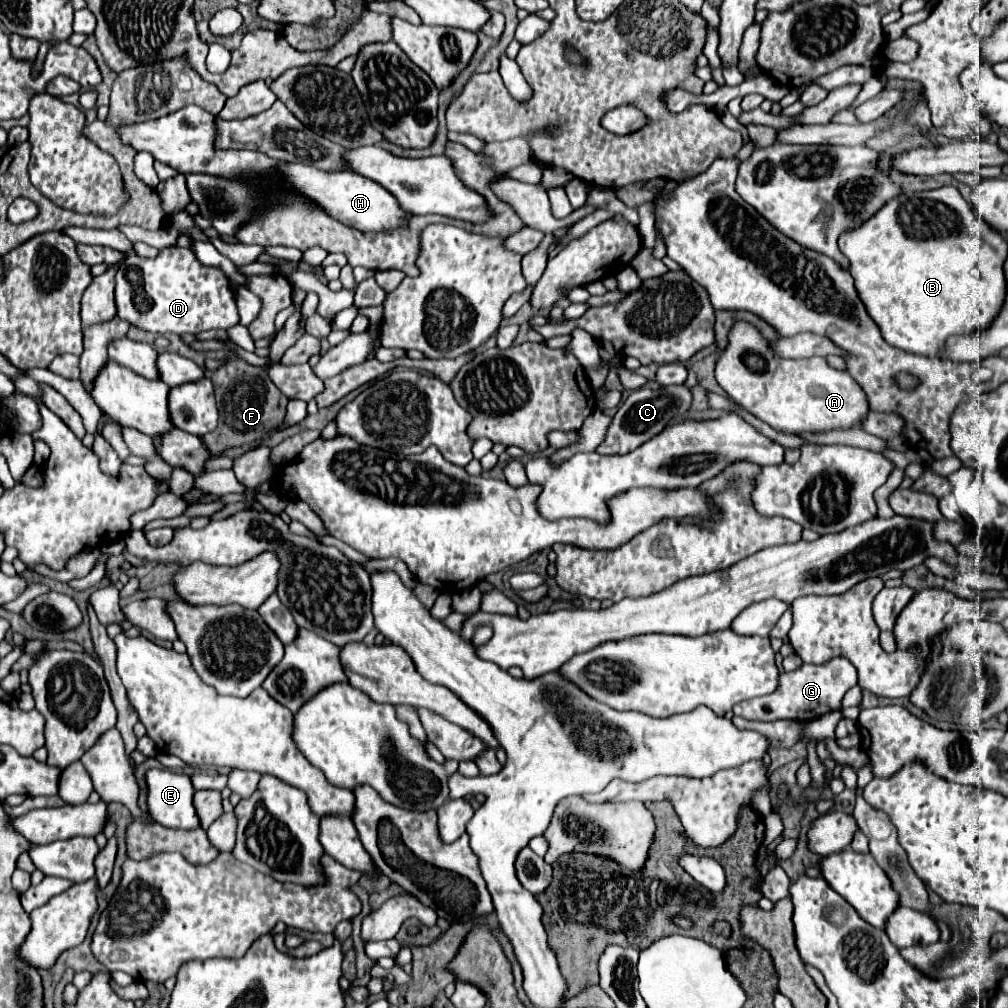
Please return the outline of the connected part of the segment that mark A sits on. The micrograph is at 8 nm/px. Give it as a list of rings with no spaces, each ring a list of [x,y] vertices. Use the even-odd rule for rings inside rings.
[[[746,322],[734,324],[728,340],[728,348],[716,362],[716,382],[742,410],[754,414],[774,430],[800,436],[804,432],[848,430],[866,422],[870,412],[868,398],[848,372],[830,368],[824,358],[782,360],[766,348],[768,342]]]

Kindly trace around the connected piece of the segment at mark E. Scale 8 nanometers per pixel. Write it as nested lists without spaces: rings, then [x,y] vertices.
[[[154,768],[146,774],[146,782],[148,808],[158,824],[176,830],[200,828],[200,820],[192,804],[194,786],[190,776]]]

